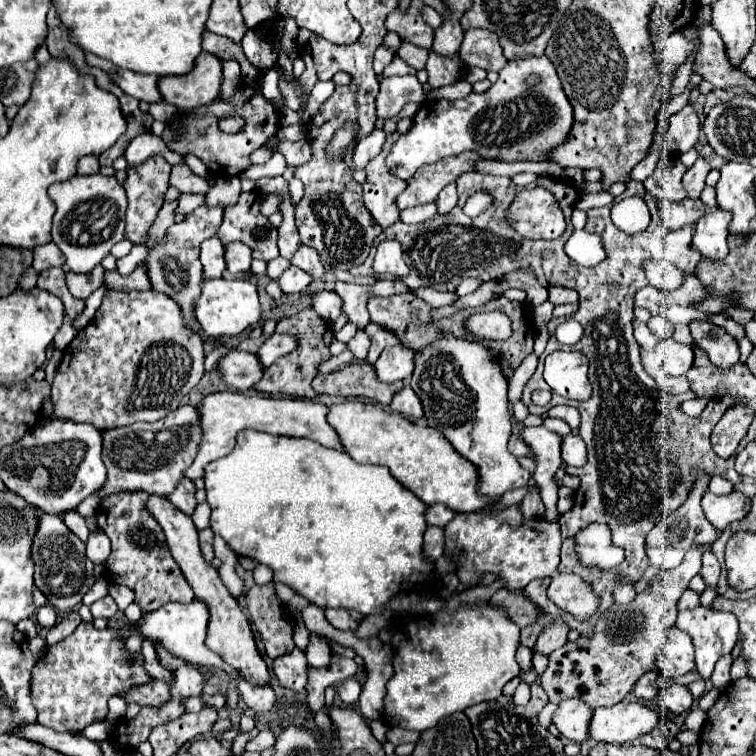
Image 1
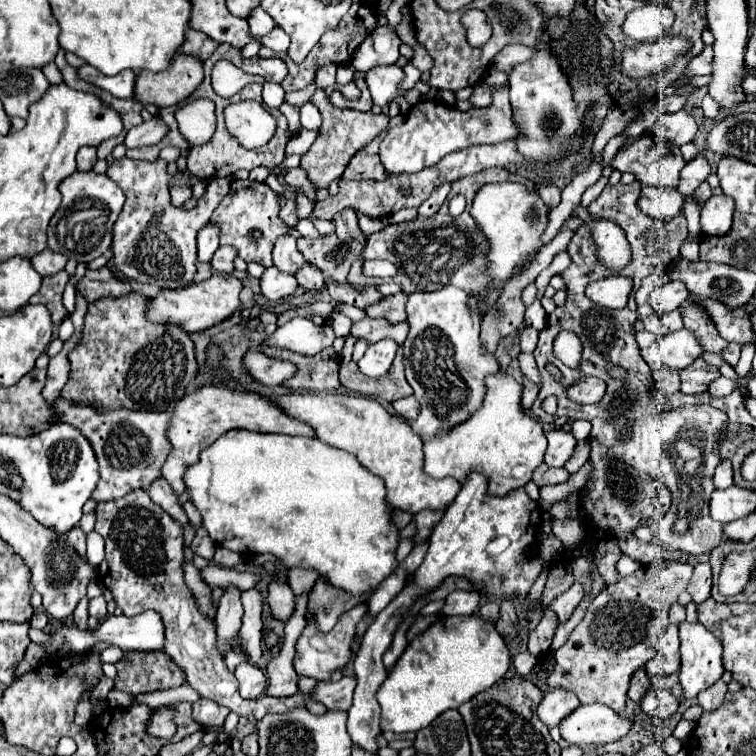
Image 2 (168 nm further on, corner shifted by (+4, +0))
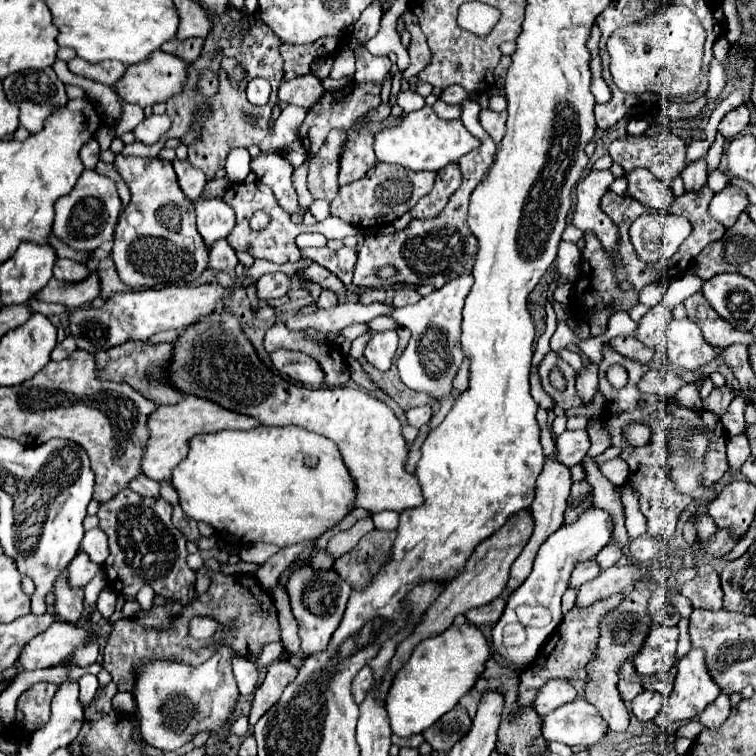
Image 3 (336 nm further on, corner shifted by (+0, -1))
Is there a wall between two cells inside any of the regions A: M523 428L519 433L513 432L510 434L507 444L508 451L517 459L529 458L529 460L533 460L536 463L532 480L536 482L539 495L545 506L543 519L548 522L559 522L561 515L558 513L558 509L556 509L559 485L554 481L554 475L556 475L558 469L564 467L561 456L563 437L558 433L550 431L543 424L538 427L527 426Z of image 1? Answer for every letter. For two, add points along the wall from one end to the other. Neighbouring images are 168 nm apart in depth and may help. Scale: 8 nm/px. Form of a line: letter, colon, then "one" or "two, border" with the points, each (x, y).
A: two, border (519, 433), (520, 438), (530, 449), (534, 460)

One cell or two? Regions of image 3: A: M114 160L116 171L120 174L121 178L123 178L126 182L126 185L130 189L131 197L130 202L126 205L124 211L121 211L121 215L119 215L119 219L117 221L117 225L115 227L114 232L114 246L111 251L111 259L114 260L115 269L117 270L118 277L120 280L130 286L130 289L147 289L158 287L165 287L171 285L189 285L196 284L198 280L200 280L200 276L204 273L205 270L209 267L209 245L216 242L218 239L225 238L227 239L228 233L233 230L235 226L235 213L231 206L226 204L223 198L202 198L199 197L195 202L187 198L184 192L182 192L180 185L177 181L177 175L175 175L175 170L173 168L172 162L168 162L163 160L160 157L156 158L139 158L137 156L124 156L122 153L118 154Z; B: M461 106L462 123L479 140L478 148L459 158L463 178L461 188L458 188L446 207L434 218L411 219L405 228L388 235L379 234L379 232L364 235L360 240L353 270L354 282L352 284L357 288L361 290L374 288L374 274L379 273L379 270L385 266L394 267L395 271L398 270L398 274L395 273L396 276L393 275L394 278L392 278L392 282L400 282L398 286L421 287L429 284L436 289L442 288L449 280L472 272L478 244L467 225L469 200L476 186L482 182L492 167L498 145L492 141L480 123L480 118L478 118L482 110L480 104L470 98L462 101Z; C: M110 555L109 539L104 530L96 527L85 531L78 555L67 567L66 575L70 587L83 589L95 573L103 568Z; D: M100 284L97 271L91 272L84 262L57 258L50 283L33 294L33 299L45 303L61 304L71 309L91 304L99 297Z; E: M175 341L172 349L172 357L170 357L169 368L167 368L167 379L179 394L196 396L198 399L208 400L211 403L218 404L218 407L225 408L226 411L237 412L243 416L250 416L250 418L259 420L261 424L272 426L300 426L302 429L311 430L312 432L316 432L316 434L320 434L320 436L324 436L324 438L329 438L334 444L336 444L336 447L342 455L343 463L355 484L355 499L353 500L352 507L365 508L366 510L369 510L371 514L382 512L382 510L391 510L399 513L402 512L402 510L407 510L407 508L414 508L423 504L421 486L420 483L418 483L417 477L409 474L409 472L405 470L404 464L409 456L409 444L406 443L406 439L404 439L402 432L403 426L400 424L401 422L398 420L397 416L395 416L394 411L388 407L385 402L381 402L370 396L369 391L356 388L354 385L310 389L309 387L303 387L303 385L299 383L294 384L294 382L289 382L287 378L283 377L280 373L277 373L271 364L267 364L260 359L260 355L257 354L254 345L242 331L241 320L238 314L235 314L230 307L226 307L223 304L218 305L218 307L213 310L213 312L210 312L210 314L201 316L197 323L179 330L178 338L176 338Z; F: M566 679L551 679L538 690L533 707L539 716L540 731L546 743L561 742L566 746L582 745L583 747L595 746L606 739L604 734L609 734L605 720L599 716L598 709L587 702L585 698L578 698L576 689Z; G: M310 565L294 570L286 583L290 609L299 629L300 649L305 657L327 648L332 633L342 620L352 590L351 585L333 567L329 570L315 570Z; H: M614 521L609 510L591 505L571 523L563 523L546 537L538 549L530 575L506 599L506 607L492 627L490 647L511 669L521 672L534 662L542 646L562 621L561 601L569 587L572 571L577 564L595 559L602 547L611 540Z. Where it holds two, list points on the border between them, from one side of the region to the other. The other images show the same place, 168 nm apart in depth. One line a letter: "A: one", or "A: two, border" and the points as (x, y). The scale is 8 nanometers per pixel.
A: two, border (194, 202), (196, 228), (203, 242), (208, 247)
B: one
C: two, border (80, 549), (92, 561), (102, 567)
D: two, border (91, 272), (81, 282), (75, 283), (64, 282), (53, 277)
E: one
F: two, border (576, 698), (556, 707), (541, 717)
G: one
H: one

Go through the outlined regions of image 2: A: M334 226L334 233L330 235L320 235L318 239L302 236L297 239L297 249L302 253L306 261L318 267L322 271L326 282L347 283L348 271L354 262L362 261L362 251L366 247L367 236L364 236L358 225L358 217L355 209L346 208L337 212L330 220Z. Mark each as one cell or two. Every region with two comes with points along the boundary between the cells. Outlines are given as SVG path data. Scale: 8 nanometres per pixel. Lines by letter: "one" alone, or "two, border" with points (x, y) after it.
A: one

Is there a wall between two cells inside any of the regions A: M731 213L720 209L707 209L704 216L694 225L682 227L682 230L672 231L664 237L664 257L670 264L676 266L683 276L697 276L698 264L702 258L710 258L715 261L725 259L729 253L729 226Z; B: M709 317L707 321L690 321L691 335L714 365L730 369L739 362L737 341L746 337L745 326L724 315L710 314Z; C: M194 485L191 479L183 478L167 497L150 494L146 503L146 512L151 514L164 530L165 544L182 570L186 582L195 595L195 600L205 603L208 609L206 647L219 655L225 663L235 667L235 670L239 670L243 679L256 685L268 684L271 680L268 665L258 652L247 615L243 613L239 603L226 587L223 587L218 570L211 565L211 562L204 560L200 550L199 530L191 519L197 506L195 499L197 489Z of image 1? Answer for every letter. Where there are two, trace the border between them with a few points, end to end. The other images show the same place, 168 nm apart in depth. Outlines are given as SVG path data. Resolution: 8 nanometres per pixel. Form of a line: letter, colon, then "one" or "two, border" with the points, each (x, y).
A: two, border (694, 225), (690, 244), (702, 257)
B: two, border (708, 320), (720, 325), (736, 341)
C: two, border (165, 498), (179, 510), (190, 516)

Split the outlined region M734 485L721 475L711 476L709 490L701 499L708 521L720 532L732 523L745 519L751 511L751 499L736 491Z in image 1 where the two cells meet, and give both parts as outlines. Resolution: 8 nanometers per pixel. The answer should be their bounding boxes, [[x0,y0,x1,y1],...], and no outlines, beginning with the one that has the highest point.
[[709,474,735,495],[701,490,751,532]]

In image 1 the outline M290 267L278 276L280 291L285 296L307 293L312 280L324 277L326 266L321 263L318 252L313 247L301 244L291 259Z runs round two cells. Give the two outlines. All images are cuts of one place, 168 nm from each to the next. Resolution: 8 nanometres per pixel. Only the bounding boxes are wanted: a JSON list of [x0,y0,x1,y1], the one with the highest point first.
[[290,244,327,280],[278,264,312,296]]

